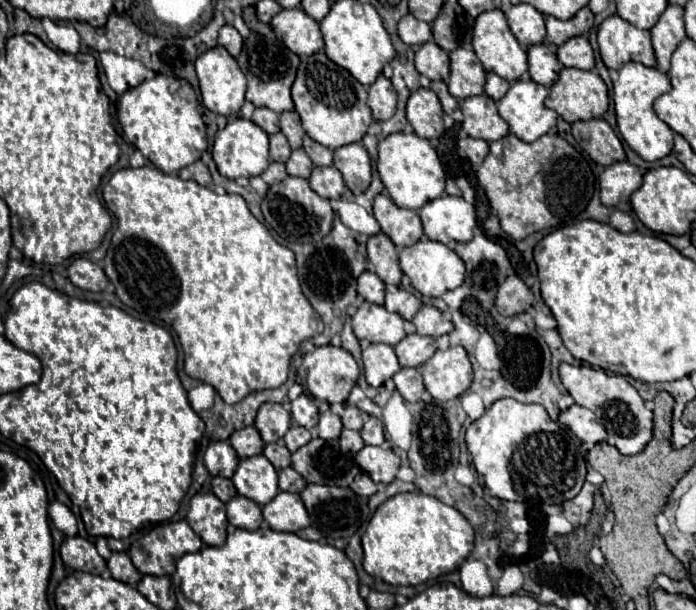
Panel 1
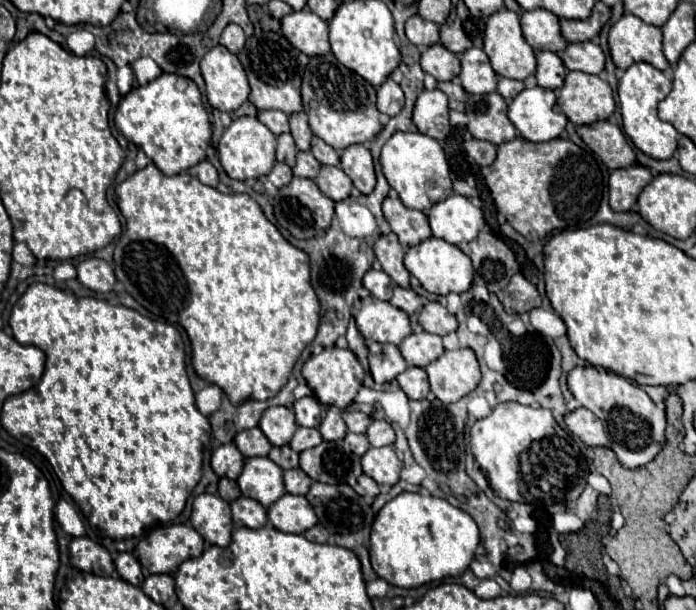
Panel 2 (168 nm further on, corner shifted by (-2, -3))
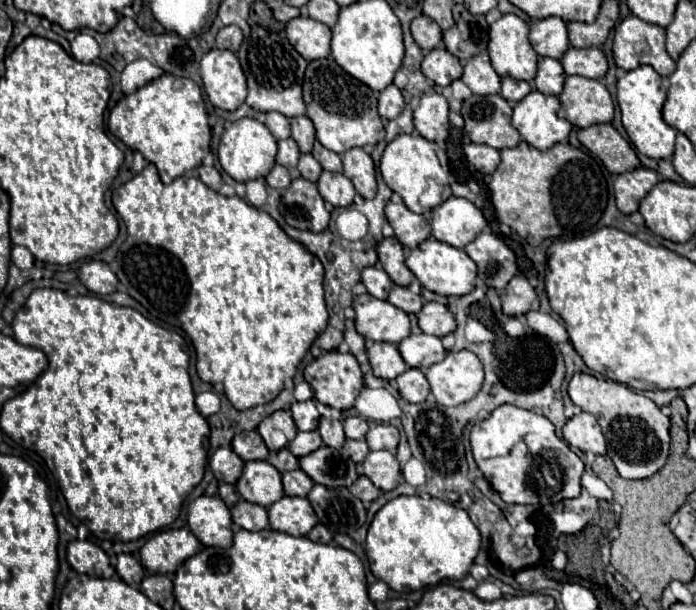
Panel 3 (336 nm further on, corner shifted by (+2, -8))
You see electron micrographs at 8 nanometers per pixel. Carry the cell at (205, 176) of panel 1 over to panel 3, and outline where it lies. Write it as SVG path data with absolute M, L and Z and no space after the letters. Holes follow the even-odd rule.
M199 166L199 168L195 168L193 172L191 172L191 176L195 176L195 178L199 178L205 186L209 186L213 192L219 193L221 188L221 174L213 168L213 166Z

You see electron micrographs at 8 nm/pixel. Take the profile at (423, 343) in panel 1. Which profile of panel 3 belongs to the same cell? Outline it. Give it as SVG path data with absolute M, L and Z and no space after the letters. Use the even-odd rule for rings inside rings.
M419 334L419 336L407 336L397 344L403 360L411 368L427 370L431 364L437 364L445 358L447 350L441 346L441 340L437 336Z

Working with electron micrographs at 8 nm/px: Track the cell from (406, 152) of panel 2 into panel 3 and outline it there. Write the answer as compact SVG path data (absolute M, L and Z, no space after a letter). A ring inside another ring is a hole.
M399 134L395 140L391 140L387 144L383 156L381 156L379 170L381 170L381 176L383 176L385 184L389 184L389 188L403 198L405 206L411 212L423 214L423 208L419 206L419 196L427 188L427 180L429 178L433 178L435 182L439 182L443 186L445 194L451 196L449 182L447 182L447 176L449 176L449 160L447 160L447 154L435 142L429 142L423 136Z

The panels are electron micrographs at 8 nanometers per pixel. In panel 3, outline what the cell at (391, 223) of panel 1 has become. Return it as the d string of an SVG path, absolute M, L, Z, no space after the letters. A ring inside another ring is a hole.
M389 202L385 206L385 216L395 230L395 238L407 248L417 248L431 234L431 226L425 216L411 212L403 202Z

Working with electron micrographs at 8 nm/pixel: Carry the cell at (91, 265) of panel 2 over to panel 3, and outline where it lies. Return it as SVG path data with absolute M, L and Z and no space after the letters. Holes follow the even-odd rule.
M101 260L85 262L79 270L79 280L87 290L95 294L111 294L115 292L115 286L117 286L117 276Z

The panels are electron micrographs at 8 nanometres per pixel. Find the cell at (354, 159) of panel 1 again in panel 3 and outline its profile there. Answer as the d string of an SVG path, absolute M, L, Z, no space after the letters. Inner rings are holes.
M351 148L345 154L341 154L343 160L343 174L353 182L355 190L363 198L373 198L377 192L375 182L375 164L371 156L363 148Z

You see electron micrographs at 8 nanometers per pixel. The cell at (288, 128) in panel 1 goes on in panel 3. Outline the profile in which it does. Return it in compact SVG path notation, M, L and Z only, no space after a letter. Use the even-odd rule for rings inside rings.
M307 116L291 118L291 136L297 142L301 152L311 152L315 142L315 128Z

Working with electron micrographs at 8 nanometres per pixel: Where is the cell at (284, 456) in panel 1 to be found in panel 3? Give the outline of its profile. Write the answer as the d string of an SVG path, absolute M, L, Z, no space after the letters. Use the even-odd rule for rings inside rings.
M281 448L277 452L271 452L269 458L267 458L267 462L273 464L279 472L287 472L287 470L297 468L297 458L287 448Z

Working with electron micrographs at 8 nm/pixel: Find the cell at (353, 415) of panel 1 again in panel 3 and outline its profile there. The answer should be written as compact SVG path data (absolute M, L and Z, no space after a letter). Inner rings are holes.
M349 416L343 420L343 428L345 428L345 436L353 438L353 440L365 440L367 434L367 420L361 416Z

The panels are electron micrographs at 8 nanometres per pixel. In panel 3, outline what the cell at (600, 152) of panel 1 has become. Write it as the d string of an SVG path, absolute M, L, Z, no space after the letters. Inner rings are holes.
M597 124L583 128L577 132L577 138L613 174L639 168L635 150L611 124Z

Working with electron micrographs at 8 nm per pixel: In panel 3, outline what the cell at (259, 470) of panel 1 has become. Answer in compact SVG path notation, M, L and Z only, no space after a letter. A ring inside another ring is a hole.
M245 462L243 474L235 486L243 500L261 504L265 508L285 496L281 486L281 472L269 462Z

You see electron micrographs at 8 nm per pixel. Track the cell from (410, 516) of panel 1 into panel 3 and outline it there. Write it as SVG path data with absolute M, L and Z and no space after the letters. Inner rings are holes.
M397 496L373 518L365 552L373 576L395 592L411 592L447 580L463 580L479 552L481 534L463 508L439 498Z

